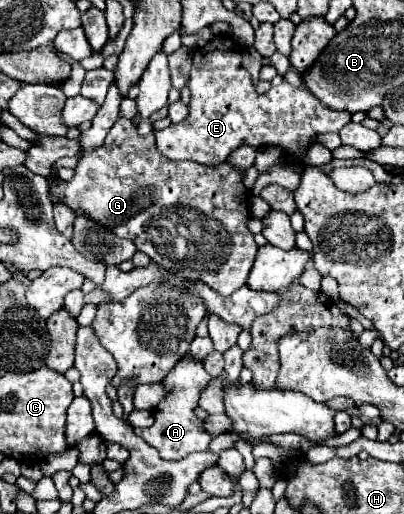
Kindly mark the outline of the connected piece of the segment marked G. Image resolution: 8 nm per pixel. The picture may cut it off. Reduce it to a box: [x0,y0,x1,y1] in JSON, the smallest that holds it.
[48,117,258,295]

